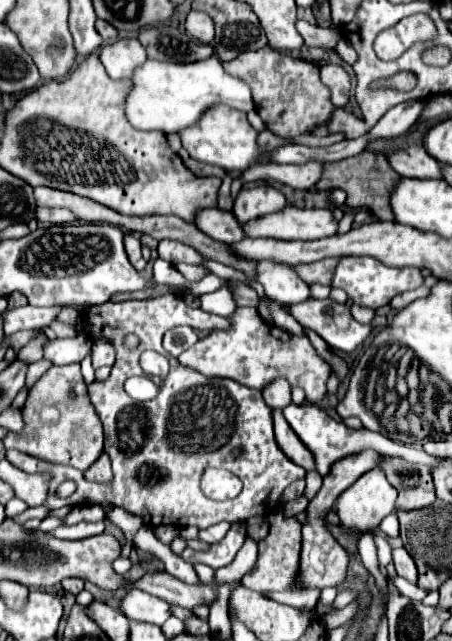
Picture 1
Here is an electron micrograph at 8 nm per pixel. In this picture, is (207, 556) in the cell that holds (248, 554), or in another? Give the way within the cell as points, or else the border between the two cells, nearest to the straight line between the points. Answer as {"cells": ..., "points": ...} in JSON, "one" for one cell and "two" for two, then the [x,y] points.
{"cells":"two","points":[[215,571],[234,561],[247,535]]}

